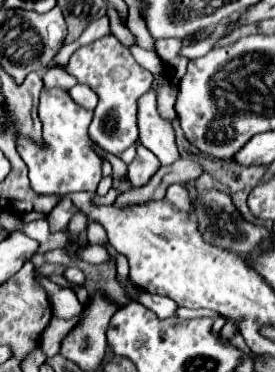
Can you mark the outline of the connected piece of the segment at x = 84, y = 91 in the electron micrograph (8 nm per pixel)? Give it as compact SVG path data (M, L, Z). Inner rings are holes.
M76 84L74 88L70 88L70 94L80 96L80 106L84 106L84 108L94 110L98 104L98 94L94 94L90 90L90 86L86 86L86 84Z

